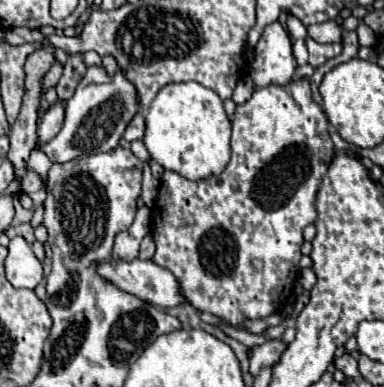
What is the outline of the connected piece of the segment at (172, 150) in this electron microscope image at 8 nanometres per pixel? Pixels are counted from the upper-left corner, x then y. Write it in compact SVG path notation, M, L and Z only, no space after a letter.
M169 83L163 87L157 97L151 101L151 107L145 115L145 137L143 143L151 155L163 169L175 171L191 181L199 181L211 175L219 175L225 165L229 163L231 149L229 149L229 135L231 135L231 123L227 119L227 113L223 109L223 101L215 91L199 85L199 83Z

